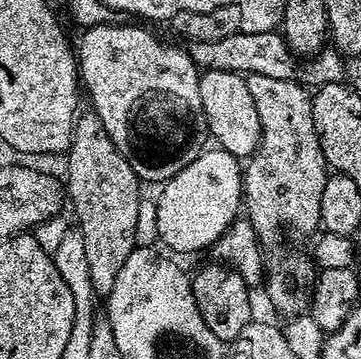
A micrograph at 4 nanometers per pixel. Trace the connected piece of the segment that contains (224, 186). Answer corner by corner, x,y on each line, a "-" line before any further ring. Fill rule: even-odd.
220,149
212,150
202,150
182,171
166,179
160,188
161,196
157,199
157,235
170,247
170,252
212,248
242,210
242,164
238,156

